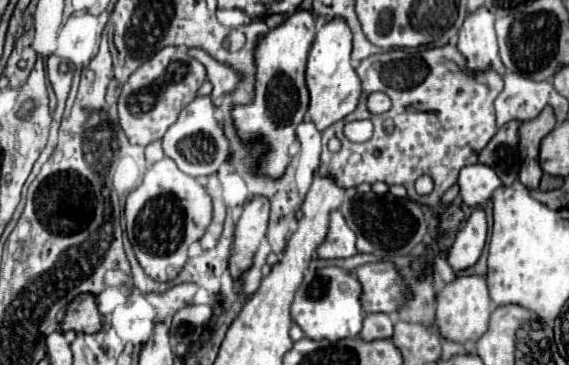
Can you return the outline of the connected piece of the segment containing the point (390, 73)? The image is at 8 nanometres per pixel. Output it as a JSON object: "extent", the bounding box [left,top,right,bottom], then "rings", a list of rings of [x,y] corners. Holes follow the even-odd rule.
{"extent":[319,49,497,207],"rings":[[[391,49],[387,53],[379,53],[367,57],[359,63],[357,75],[363,83],[361,103],[357,111],[349,117],[333,123],[327,131],[323,131],[323,153],[319,175],[331,177],[343,189],[357,187],[361,183],[377,183],[385,181],[387,185],[405,185],[409,199],[433,207],[441,201],[441,195],[457,183],[459,169],[465,165],[477,163],[479,153],[497,133],[495,125],[495,93],[489,85],[479,83],[475,73],[459,67],[457,61],[437,61],[443,51],[437,49],[435,55],[423,55],[421,49]],[[417,55],[417,69],[413,65],[413,57]],[[427,63],[427,67],[425,67]],[[373,91],[383,91],[391,99],[391,109],[381,115],[371,115],[367,109],[367,97]],[[355,119],[369,119],[375,125],[375,133],[365,143],[351,143],[343,135],[343,127]],[[331,137],[341,141],[339,153],[327,151],[327,141]],[[379,149],[381,157],[375,157],[373,151]],[[419,175],[429,175],[435,181],[435,189],[431,195],[421,197],[415,193],[415,181]]]}

